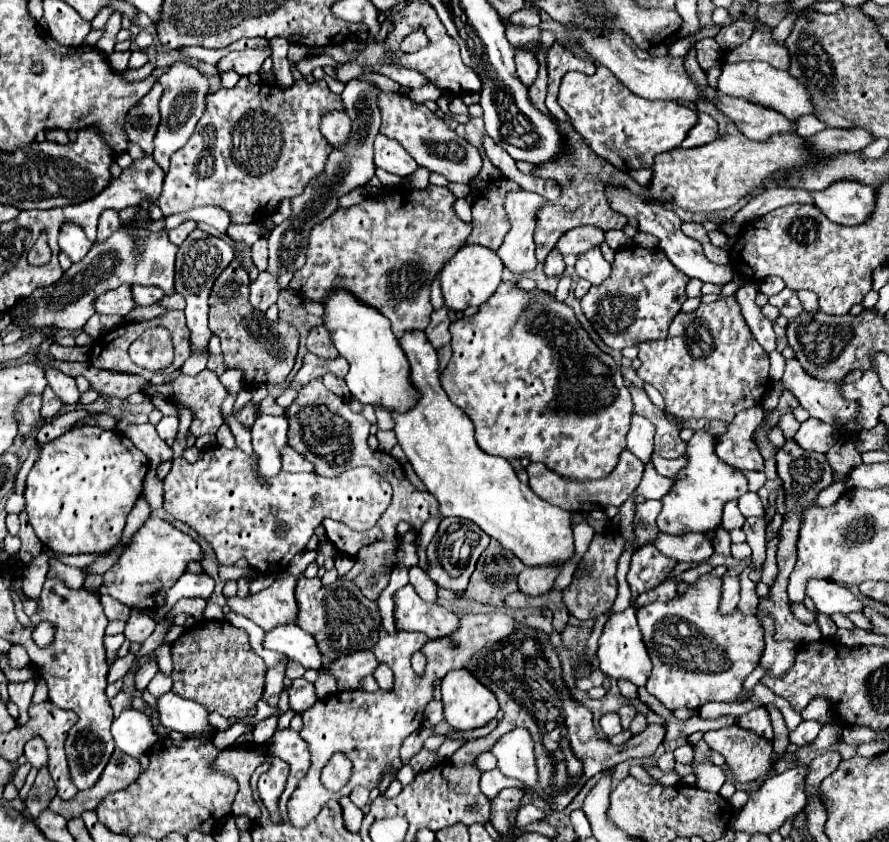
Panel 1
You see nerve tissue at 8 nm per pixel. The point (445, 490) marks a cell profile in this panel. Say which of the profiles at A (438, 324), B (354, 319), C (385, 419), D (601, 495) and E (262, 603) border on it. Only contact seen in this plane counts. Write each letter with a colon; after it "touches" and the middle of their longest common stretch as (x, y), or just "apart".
A: touches (428, 341)
B: touches (411, 381)
C: touches (394, 420)
D: touches (548, 501)
E: apart

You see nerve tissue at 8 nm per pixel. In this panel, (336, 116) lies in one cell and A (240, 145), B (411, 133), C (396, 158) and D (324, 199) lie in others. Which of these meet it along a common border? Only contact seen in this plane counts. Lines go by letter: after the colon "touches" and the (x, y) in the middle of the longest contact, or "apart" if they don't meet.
A: touches (319, 126)
B: apart
C: apart
D: touches (348, 129)

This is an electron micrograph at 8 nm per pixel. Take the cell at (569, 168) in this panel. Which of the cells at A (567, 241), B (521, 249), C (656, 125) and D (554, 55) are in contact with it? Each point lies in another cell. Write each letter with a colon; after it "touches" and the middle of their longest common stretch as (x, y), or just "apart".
A: touches (576, 227)
B: touches (533, 231)
C: touches (592, 151)
D: touches (561, 120)

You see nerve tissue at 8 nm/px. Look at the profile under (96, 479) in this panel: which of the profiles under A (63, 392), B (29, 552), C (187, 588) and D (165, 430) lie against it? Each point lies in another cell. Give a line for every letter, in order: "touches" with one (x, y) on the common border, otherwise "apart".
A: apart
B: touches (33, 527)
C: apart
D: apart

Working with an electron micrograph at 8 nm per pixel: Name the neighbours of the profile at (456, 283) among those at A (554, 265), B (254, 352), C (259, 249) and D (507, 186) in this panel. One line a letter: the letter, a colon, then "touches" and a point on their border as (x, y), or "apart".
A: apart
B: apart
C: apart
D: touches (481, 245)

